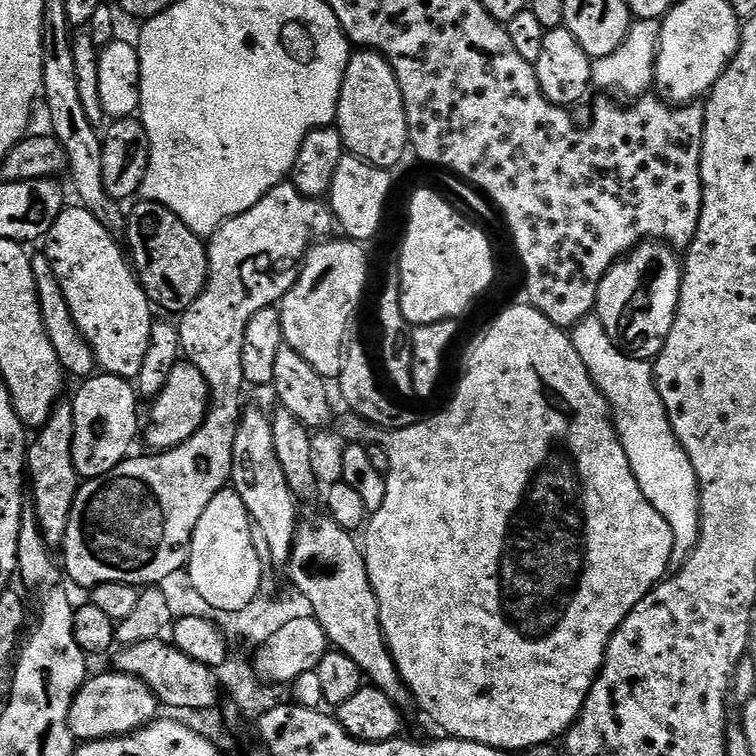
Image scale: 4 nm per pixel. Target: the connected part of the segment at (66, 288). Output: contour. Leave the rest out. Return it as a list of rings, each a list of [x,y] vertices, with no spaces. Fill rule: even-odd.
[[[83,206],[65,207],[60,217],[54,222],[54,226],[50,226],[48,235],[43,241],[43,255],[47,256],[50,266],[54,270],[54,274],[58,278],[58,286],[62,290],[62,294],[66,294],[66,302],[70,306],[70,314],[74,314],[74,322],[78,326],[78,330],[84,336],[84,341],[92,347],[92,352],[96,356],[96,363],[109,376],[120,376],[123,380],[135,381],[136,375],[142,370],[142,358],[146,358],[146,350],[150,347],[150,334],[152,333],[152,325],[154,323],[153,305],[150,303],[147,294],[144,292],[140,281],[137,279],[133,266],[126,259],[125,251],[116,245],[117,240],[111,233],[102,226],[100,222],[92,214],[86,211]]]

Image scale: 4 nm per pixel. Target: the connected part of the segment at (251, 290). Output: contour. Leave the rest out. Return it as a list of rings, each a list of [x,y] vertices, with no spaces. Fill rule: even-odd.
[[[285,182],[271,188],[250,210],[230,218],[207,241],[208,280],[204,292],[179,317],[178,327],[180,347],[187,363],[195,366],[208,383],[212,403],[208,417],[185,444],[148,454],[152,456],[130,456],[110,470],[110,474],[81,483],[70,510],[70,522],[62,545],[62,568],[71,583],[73,580],[81,584],[85,590],[126,584],[160,586],[175,572],[185,571],[187,547],[202,510],[206,510],[214,494],[229,487],[232,478],[234,438],[242,415],[240,395],[246,391],[242,374],[242,338],[246,326],[258,310],[279,305],[285,294],[296,285],[301,263],[309,248],[329,239],[336,227],[336,218],[327,203],[302,195],[293,184]]]

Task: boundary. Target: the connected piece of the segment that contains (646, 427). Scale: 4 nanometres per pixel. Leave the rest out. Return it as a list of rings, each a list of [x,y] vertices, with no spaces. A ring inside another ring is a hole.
[[[598,318],[577,319],[570,335],[582,366],[608,401],[622,450],[626,452],[642,494],[646,494],[650,506],[666,518],[674,534],[672,568],[678,570],[700,542],[700,480],[668,421],[668,412],[654,383],[653,365],[620,351]]]

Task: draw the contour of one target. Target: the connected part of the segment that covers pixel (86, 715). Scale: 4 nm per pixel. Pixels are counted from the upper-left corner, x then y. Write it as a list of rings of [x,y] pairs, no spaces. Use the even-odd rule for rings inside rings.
[[[117,672],[95,676],[85,681],[71,704],[68,725],[75,741],[88,743],[128,735],[157,719],[160,703],[140,679]]]

